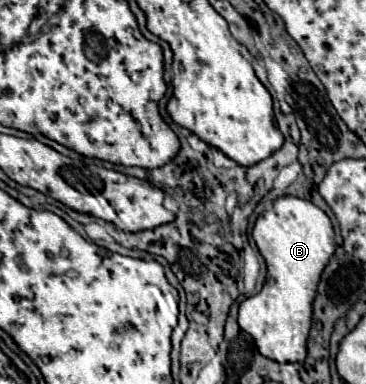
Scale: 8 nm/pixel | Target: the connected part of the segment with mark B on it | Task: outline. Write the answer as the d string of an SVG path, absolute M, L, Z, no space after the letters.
M278 197L272 209L258 217L252 237L266 261L268 275L262 291L240 303L238 325L254 337L264 357L278 363L304 361L316 287L324 267L336 251L330 217L306 199Z

